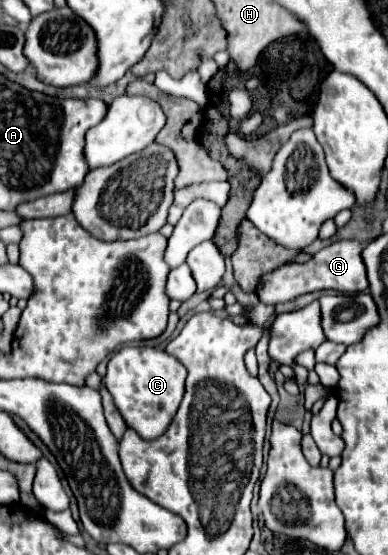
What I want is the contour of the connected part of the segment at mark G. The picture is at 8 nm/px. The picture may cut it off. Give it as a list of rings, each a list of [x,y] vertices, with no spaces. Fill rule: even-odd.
[[[336,240],[324,246],[320,252],[314,254],[310,262],[304,266],[284,266],[278,268],[274,274],[264,276],[264,280],[256,290],[260,302],[264,304],[282,304],[290,302],[302,294],[316,292],[316,290],[340,290],[344,294],[358,294],[368,288],[366,266],[362,262],[362,244],[358,240]]]

